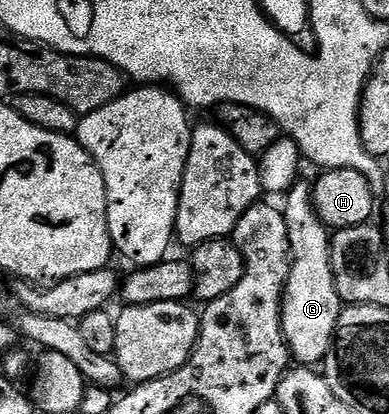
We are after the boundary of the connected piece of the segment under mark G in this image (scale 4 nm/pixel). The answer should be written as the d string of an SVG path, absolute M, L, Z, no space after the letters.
M292 182L282 200L284 203L281 203L291 246L289 281L283 290L283 336L296 364L319 365L329 353L335 326L345 304L333 281L332 232L321 221L321 217L317 217L317 209L311 200L311 183L299 182Z

